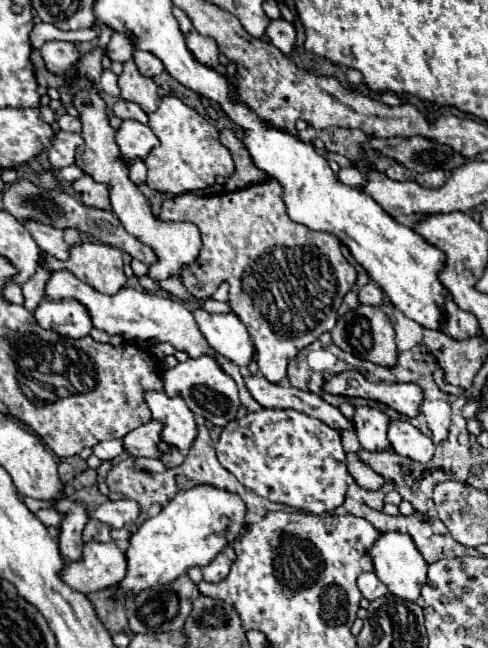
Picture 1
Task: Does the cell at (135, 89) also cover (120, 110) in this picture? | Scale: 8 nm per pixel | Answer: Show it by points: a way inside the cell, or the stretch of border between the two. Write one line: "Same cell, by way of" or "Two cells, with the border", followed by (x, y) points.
Two cells, with the border (118, 99), (138, 104), (143, 109), (143, 112), (146, 112), (148, 115)

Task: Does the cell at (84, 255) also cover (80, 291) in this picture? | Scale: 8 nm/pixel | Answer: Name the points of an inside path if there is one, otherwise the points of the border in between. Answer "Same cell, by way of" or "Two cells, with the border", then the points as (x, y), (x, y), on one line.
Two cells, with the border (50, 271), (66, 268), (75, 274), (81, 282), (89, 284), (91, 288), (101, 292), (101, 294), (113, 295), (119, 292), (121, 288), (126, 287)

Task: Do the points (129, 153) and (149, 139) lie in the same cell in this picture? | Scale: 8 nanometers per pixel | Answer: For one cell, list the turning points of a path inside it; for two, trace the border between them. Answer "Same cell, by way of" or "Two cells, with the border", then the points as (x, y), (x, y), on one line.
Same cell, by way of (139, 148)

